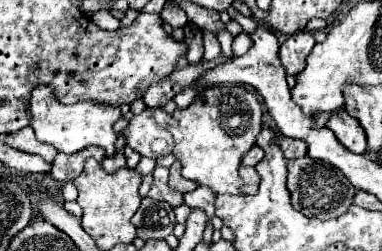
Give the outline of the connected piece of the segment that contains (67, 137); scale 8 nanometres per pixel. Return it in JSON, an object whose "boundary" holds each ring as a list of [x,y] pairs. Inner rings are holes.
{"boundary":[[[38,86],[30,98],[30,112],[32,112],[30,126],[34,128],[36,138],[40,142],[52,144],[58,152],[74,154],[86,146],[100,146],[104,148],[106,156],[114,156],[114,144],[118,136],[112,130],[112,126],[122,116],[118,106],[96,104],[90,100],[76,104],[60,104],[48,86]]]}

